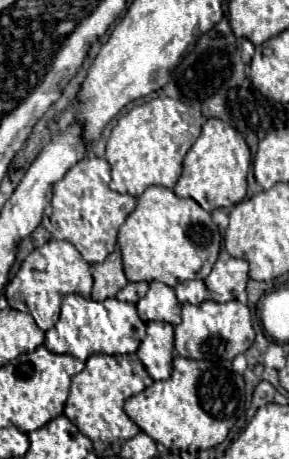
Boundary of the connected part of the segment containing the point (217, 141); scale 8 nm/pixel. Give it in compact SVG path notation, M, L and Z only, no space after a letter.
M210 118L202 126L202 134L184 158L184 170L178 184L174 186L174 192L180 198L196 200L206 212L212 212L216 208L230 208L246 196L246 174L250 162L252 156L242 134L236 132L228 122Z

